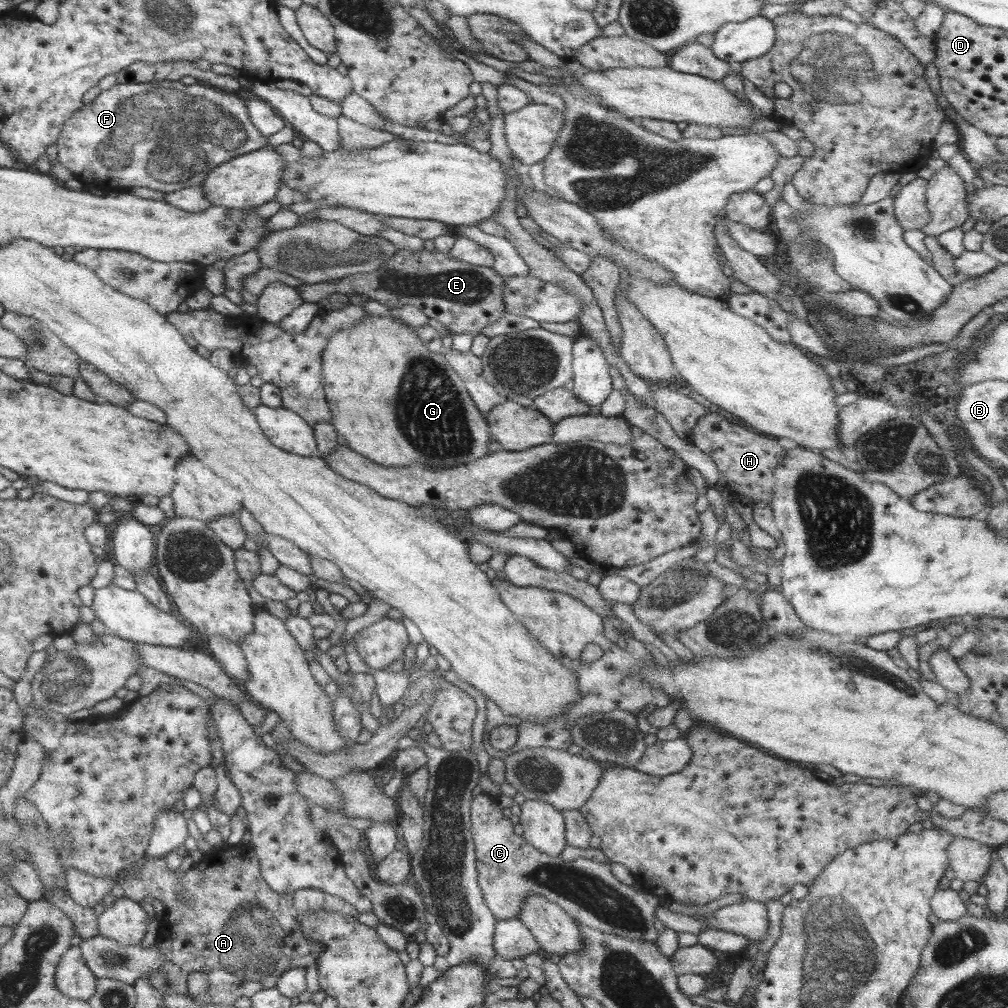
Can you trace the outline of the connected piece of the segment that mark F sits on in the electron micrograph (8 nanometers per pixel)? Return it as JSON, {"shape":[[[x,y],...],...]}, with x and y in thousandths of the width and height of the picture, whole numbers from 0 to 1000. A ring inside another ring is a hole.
{"shape":[[[180,79],[115,82],[109,89],[101,90],[91,102],[82,103],[81,107],[72,111],[60,129],[55,141],[57,159],[75,177],[97,185],[142,185],[163,191],[198,184],[217,163],[266,143],[248,121],[242,97],[201,81],[185,84]]]}

